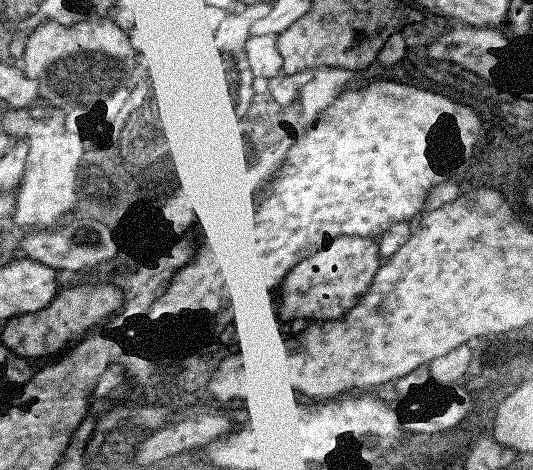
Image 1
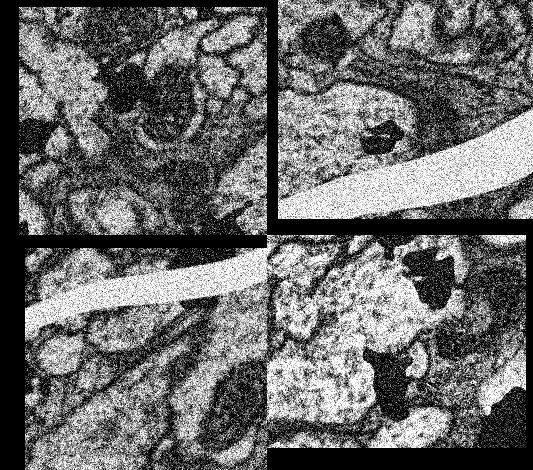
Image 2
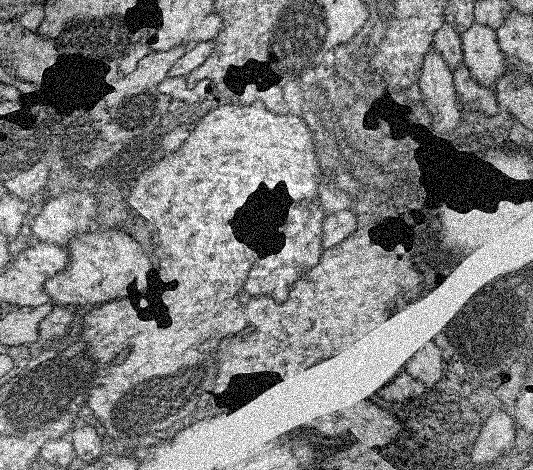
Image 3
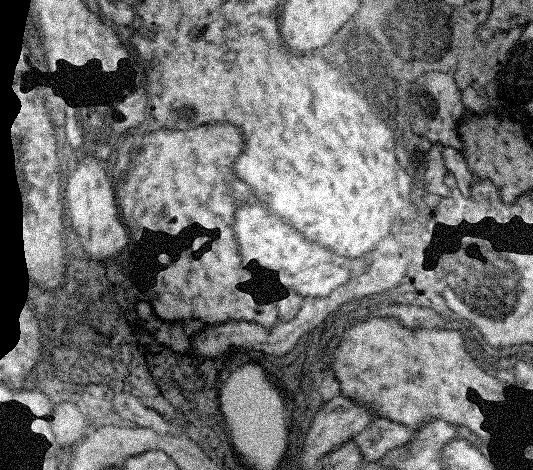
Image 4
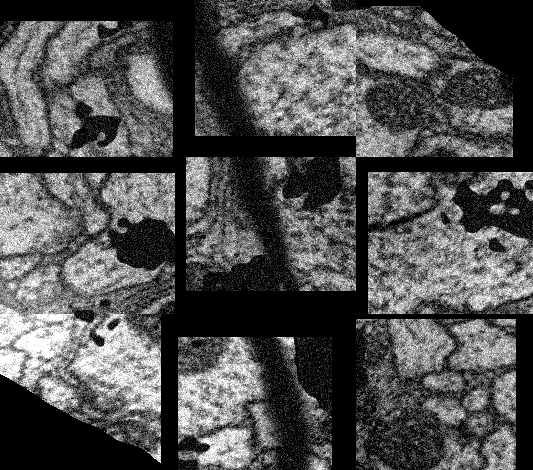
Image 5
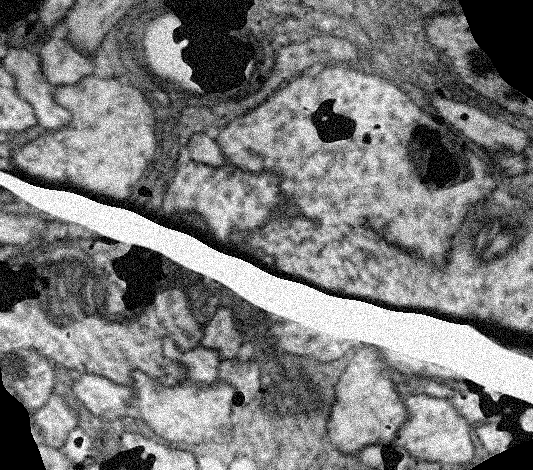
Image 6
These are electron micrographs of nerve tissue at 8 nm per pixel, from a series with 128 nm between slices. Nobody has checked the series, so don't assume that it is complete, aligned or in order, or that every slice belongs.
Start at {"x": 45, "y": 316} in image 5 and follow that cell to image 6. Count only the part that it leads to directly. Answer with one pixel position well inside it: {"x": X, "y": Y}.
{"x": 19, "y": 230}

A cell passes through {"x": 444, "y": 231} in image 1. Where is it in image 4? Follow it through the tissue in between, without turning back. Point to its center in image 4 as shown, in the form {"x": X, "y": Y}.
{"x": 167, "y": 183}

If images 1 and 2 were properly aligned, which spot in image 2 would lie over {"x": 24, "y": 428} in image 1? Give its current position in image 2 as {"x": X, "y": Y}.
{"x": 111, "y": 429}

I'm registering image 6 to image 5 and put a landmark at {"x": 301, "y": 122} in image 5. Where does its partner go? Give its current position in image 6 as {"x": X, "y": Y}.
{"x": 306, "y": 152}

